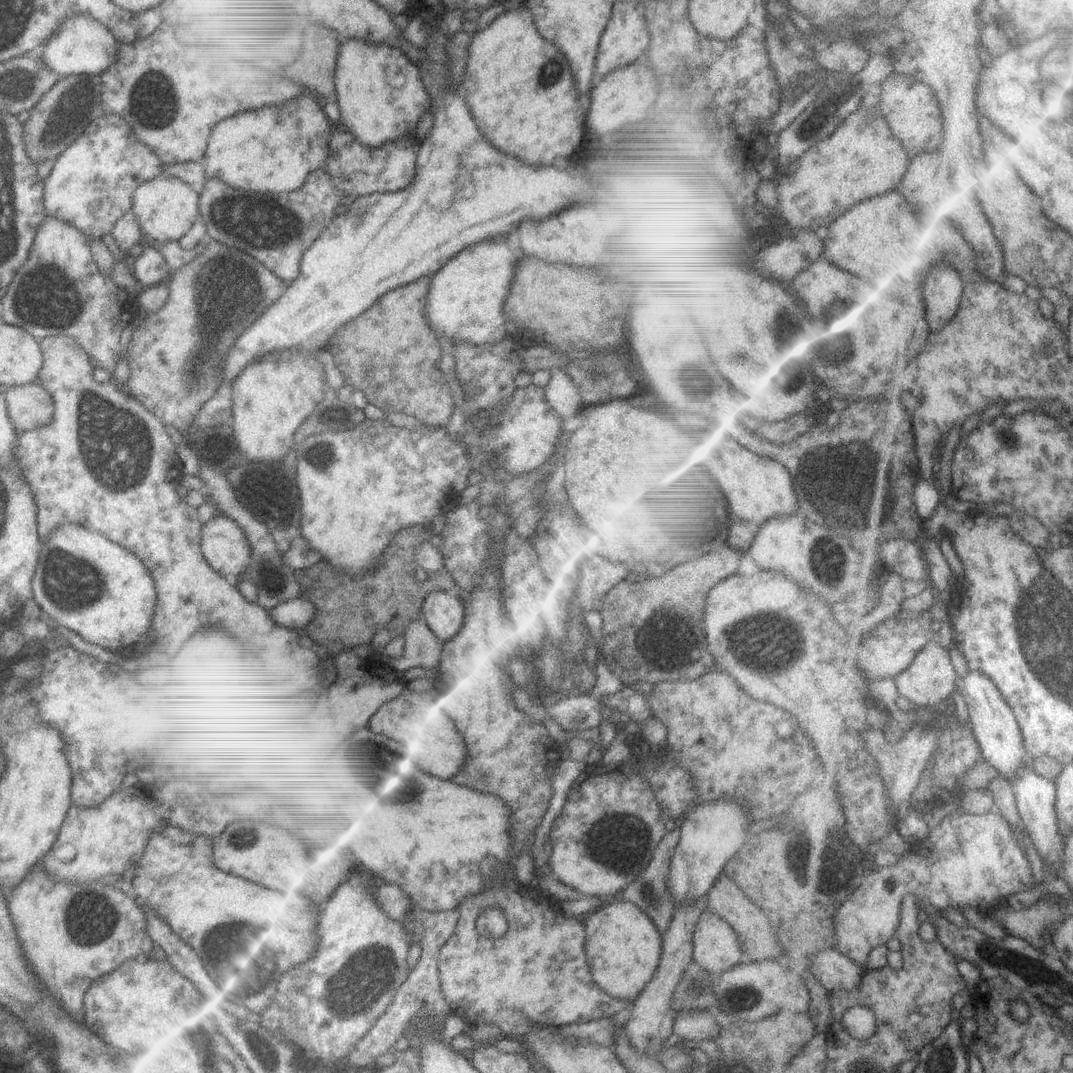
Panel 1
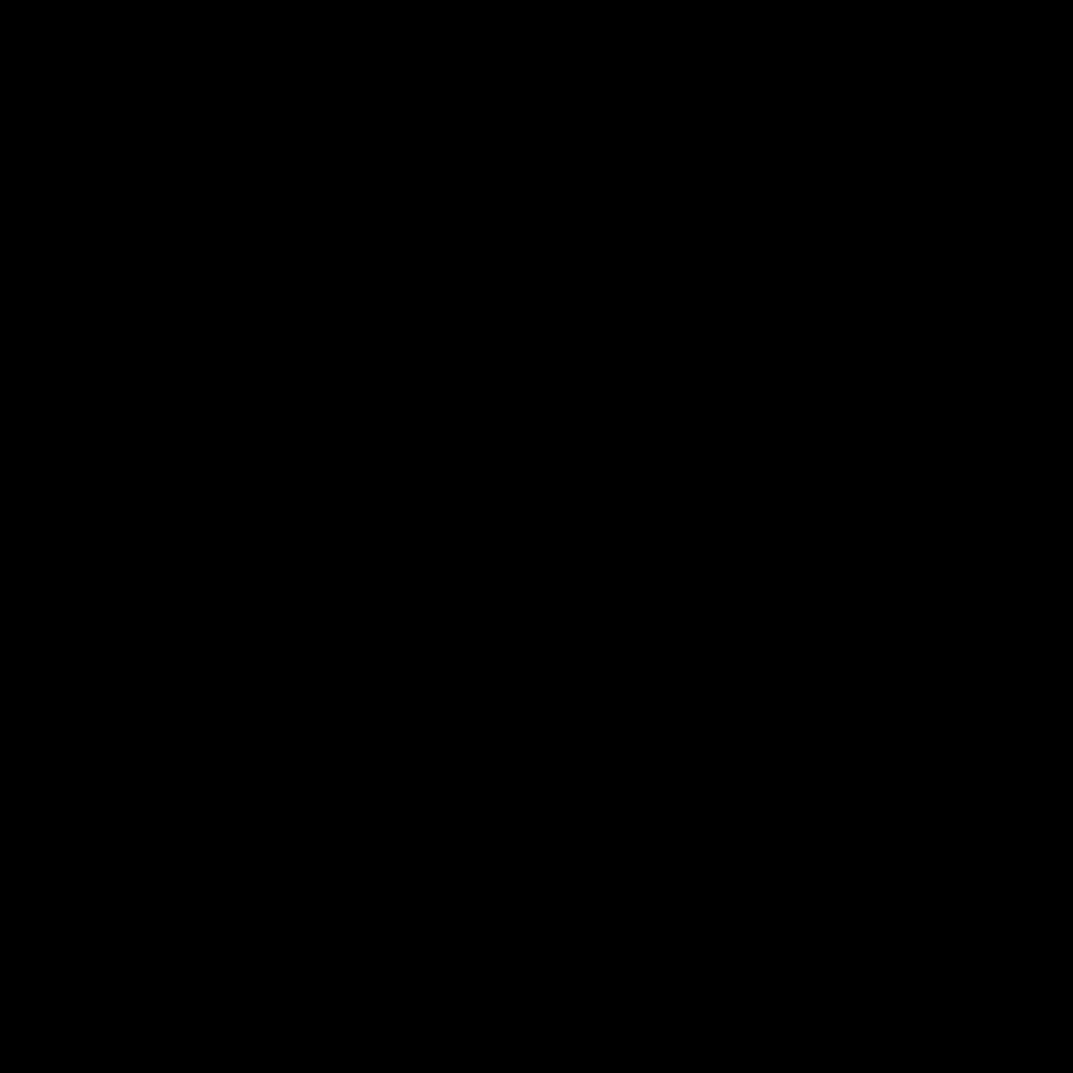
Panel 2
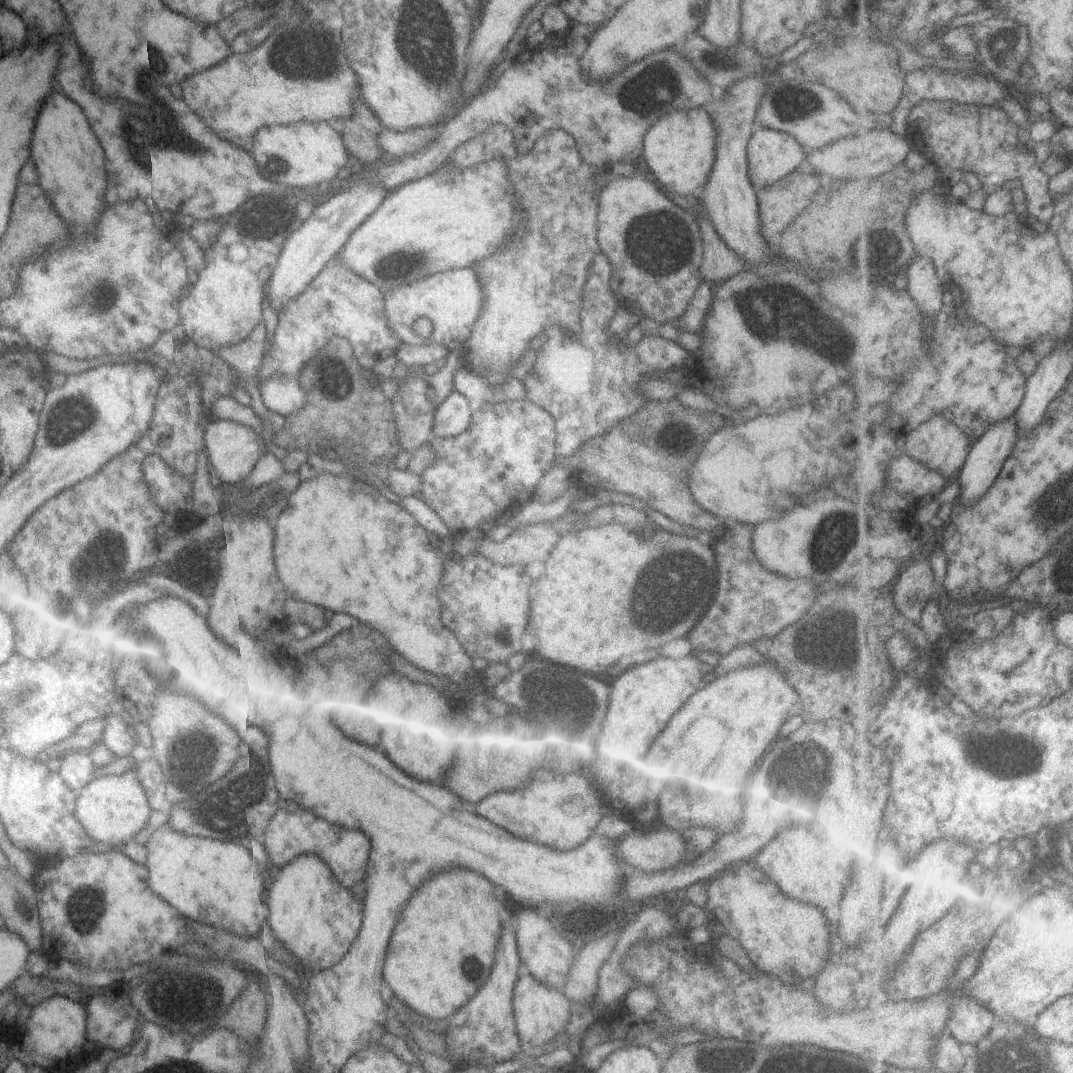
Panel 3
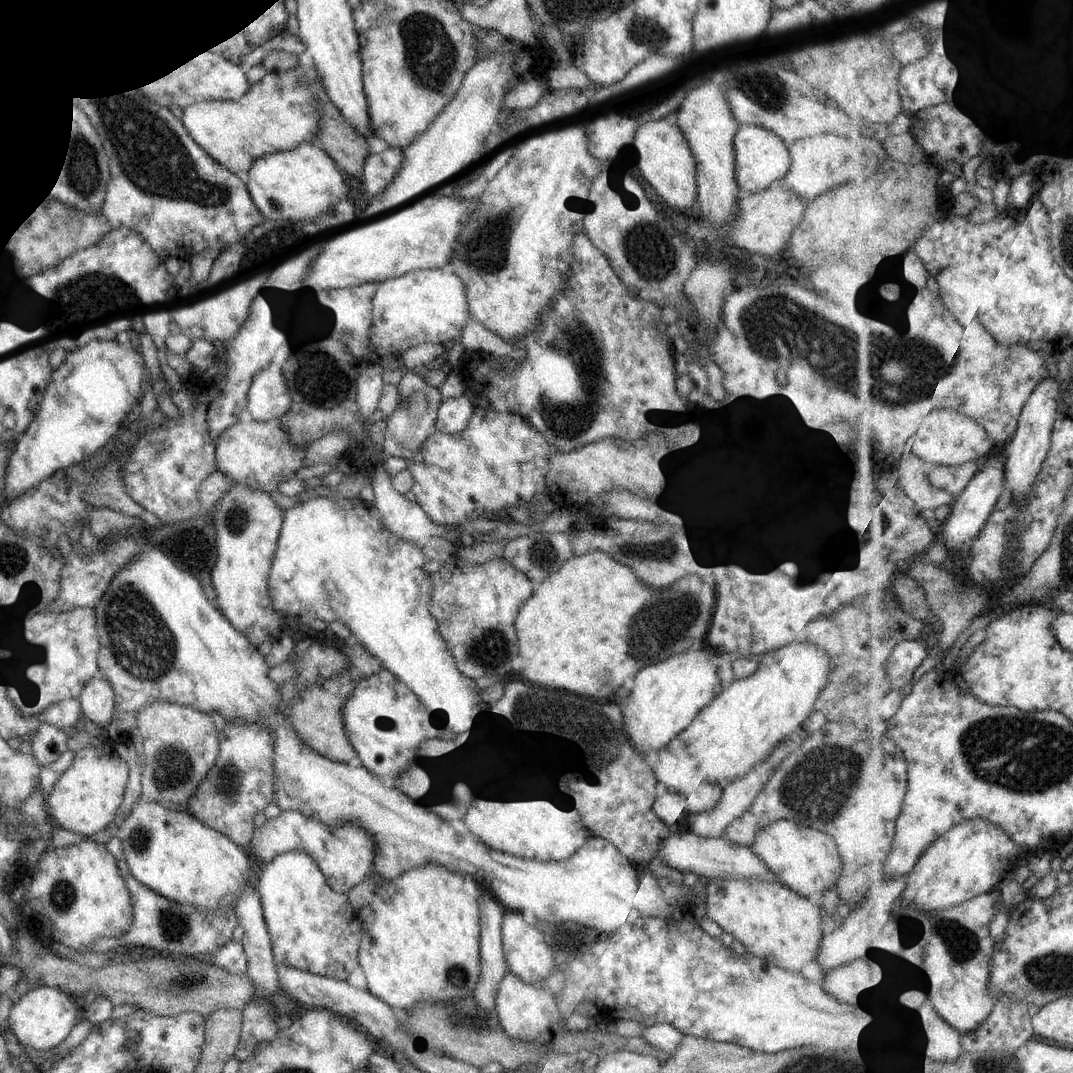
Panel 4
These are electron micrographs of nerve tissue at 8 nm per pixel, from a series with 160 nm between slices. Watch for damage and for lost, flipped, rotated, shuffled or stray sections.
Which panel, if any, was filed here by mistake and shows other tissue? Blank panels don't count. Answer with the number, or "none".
none

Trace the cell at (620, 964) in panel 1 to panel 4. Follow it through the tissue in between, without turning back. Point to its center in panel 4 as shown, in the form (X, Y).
(659, 151)

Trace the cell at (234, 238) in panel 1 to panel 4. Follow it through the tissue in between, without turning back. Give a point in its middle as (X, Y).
(240, 783)

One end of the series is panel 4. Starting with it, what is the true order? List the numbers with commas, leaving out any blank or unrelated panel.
4, 3, 1

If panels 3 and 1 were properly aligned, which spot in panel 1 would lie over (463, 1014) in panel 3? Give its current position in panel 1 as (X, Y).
(546, 36)

